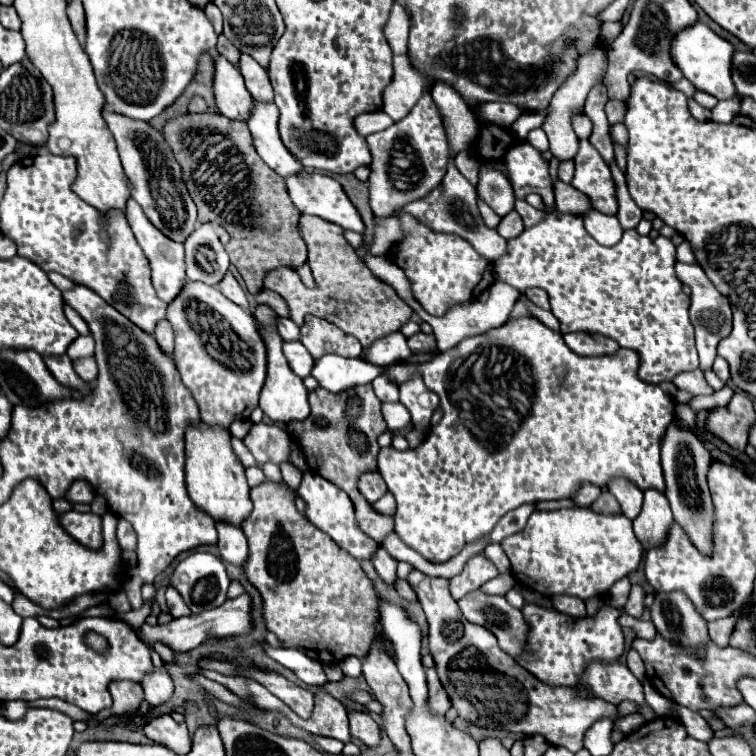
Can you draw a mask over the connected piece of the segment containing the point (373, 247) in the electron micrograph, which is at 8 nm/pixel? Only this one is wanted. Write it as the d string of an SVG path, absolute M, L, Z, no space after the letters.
M394 216L388 217L380 224L374 219L374 240L368 246L368 252L372 256L384 256L384 250L388 250L388 246L392 246L394 242L398 242L398 238L402 238L400 221L397 219Z

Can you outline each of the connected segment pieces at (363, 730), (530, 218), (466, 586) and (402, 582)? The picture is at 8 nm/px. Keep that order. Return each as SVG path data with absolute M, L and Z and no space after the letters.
M364 712L350 714L350 734L368 746L378 746L380 742L380 728Z
M516 200L516 212L522 216L522 220L524 220L526 228L530 228L530 226L538 224L538 222L540 222L540 218L544 218L544 214L542 214L540 210L532 208L526 200Z
M478 554L464 564L462 574L450 578L450 594L456 600L460 600L468 592L480 588L484 582L488 582L496 576L498 576L498 570L494 570L494 564L484 554Z
M400 578L396 579L395 589L398 591L398 594L405 600L414 602L417 600L417 596L414 590L411 588L412 587L410 586L410 584L406 579L400 579Z

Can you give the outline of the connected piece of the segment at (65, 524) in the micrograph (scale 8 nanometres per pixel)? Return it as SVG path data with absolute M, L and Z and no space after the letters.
M70 510L70 512L64 512L64 514L58 514L58 522L82 546L92 548L92 550L102 548L104 538L102 538L102 520L100 520L100 516L96 516L92 512Z

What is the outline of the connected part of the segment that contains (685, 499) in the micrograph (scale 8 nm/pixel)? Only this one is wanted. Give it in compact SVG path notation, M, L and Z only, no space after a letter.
M674 424L668 426L662 444L662 470L666 480L666 498L670 502L674 520L688 532L692 544L700 552L712 552L712 498L707 483L707 472L713 461L709 450L700 439L689 433L686 428L678 428Z

